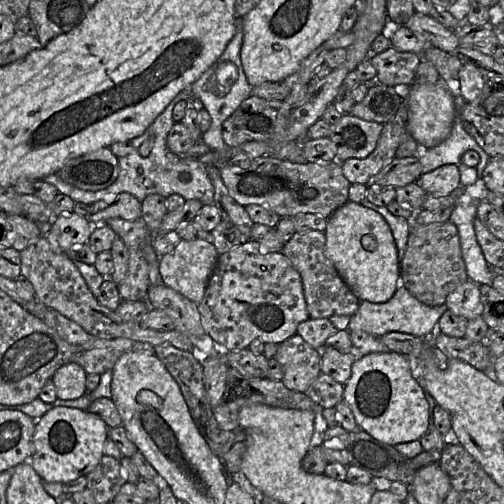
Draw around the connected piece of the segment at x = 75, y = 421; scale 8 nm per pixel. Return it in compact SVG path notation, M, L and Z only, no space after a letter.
M54 407L36 420L32 436L31 465L42 480L65 484L86 476L100 462L109 428L97 415L87 410Z

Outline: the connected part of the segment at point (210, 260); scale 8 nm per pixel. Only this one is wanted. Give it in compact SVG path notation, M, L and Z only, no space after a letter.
M181 239L172 252L159 257L162 282L198 304L218 257L213 243Z

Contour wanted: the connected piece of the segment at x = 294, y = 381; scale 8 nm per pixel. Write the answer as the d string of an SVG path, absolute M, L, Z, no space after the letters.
M297 333L278 344L274 358L283 368L283 384L305 393L321 373L321 352Z

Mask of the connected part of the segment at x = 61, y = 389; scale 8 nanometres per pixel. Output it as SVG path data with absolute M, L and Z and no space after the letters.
M68 363L58 368L51 379L57 398L74 400L85 395L86 377L85 370L75 363Z

